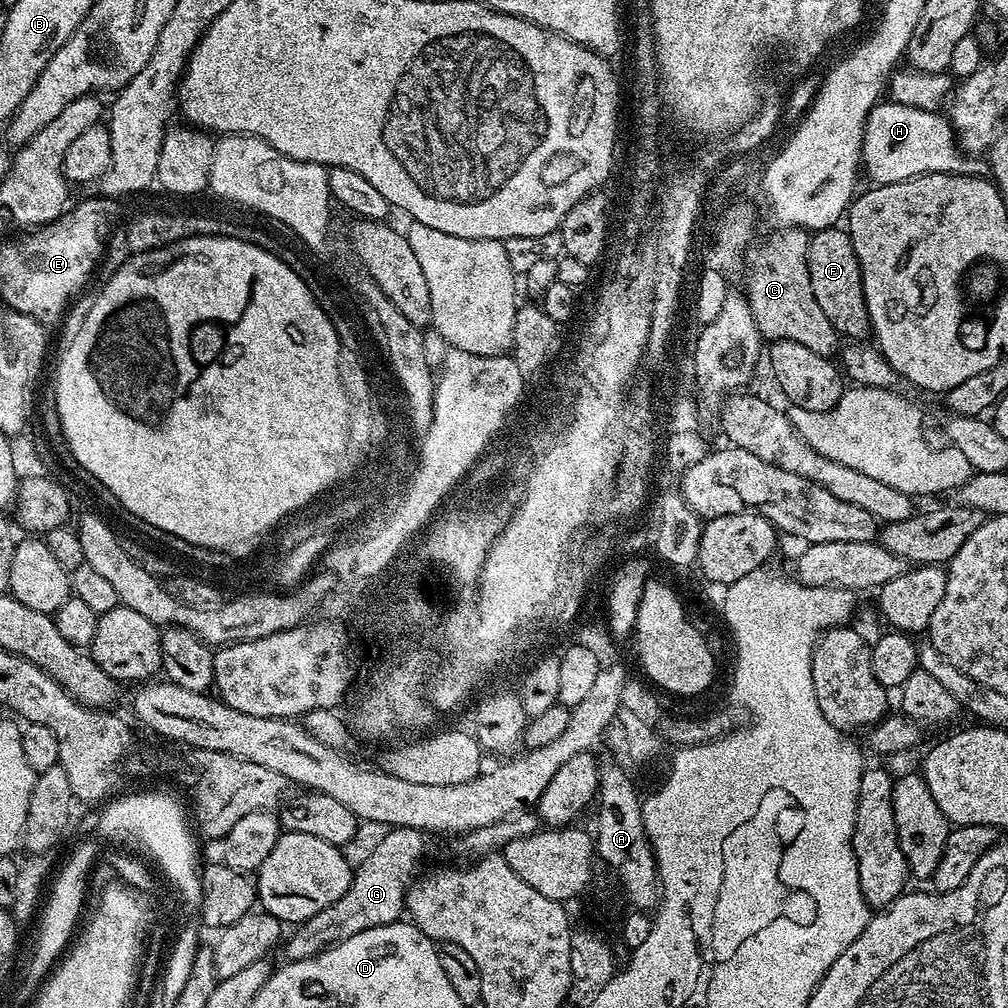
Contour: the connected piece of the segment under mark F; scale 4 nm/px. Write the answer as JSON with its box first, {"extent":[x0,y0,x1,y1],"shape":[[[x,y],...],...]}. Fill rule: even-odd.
{"extent":[808,227,869,341],"shape":[[[843,227],[827,228],[821,232],[811,233],[808,237],[808,269],[810,270],[810,290],[814,290],[814,299],[818,306],[822,306],[826,318],[830,318],[837,333],[849,341],[864,340],[869,335],[868,311],[866,310],[866,298],[862,290],[862,276],[858,266],[858,258],[854,254],[852,240]]]}

